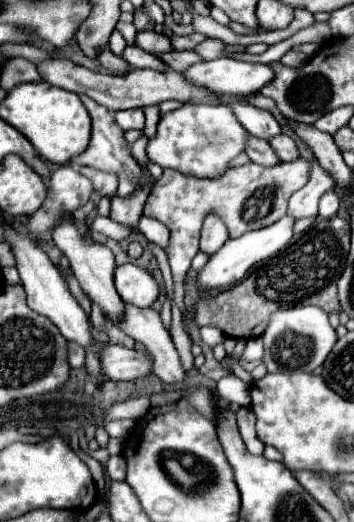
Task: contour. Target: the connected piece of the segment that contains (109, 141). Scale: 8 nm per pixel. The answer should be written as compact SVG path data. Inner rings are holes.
M81 96L81 100L83 100L85 108L89 110L89 116L91 116L91 120L93 120L91 144L89 144L89 148L87 148L83 154L75 156L73 162L77 162L79 166L91 166L91 168L97 168L97 170L103 170L103 172L113 172L113 174L117 174L117 178L119 178L119 196L127 196L127 194L131 194L133 190L141 188L141 186L145 184L145 176L143 176L139 164L137 164L137 162L133 160L133 156L131 156L129 144L127 144L125 138L123 138L123 130L115 124L113 112L109 112L109 110L103 108L103 106L99 106L97 102L93 102L93 100L87 98L87 96Z

